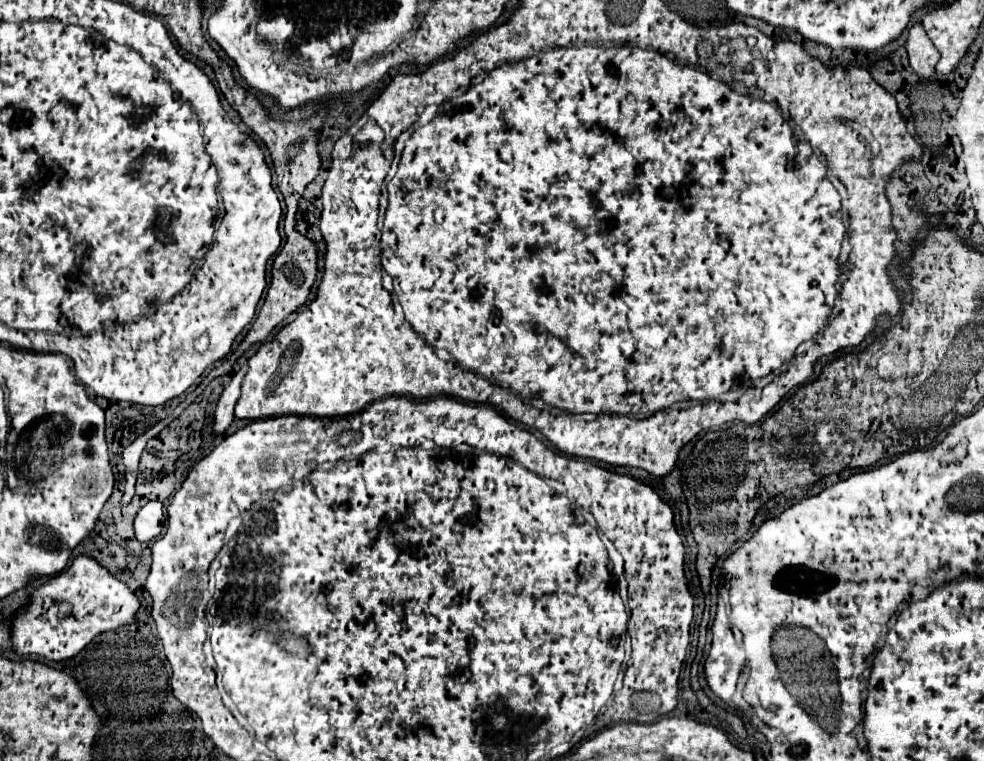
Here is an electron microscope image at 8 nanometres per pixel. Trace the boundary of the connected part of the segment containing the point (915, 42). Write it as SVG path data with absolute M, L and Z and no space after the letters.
M915 23L909 29L907 37L907 53L909 53L909 65L921 79L931 79L935 75L935 65L939 61L937 49L931 45L931 39L923 31L921 23Z

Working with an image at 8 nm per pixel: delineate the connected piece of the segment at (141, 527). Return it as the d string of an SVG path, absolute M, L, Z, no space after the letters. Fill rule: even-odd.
M151 501L135 517L135 537L137 541L153 541L163 531L163 505L161 501Z

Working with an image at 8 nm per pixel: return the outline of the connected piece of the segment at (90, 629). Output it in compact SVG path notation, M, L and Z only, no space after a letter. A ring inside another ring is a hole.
M81 555L73 565L31 595L31 603L13 619L13 649L25 657L65 661L75 657L95 635L135 621L139 599L95 559Z

